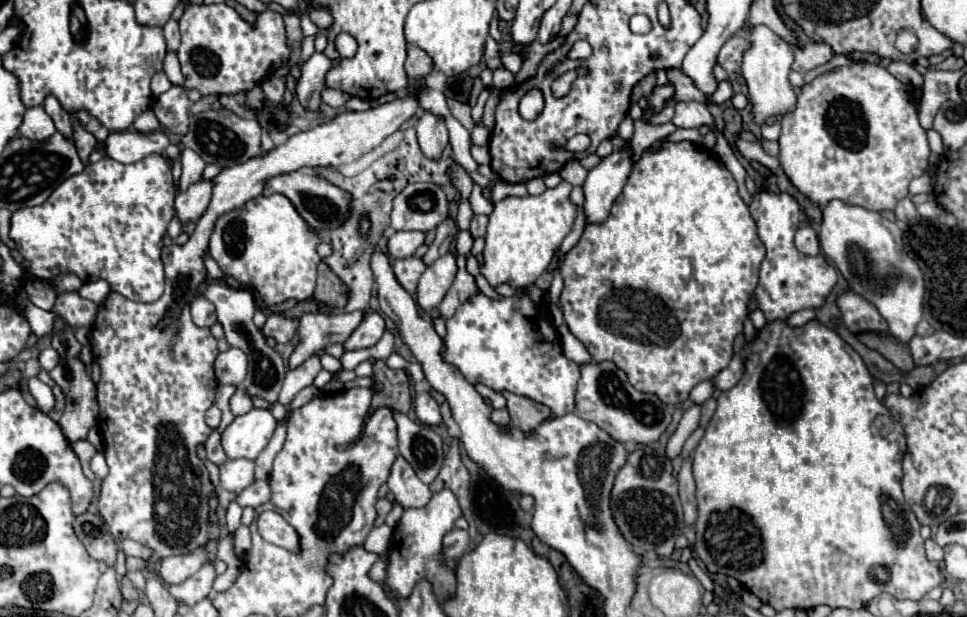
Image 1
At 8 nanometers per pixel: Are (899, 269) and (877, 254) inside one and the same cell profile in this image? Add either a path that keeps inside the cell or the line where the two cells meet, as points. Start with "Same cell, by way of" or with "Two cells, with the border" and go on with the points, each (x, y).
Same cell, by way of (886, 268)

